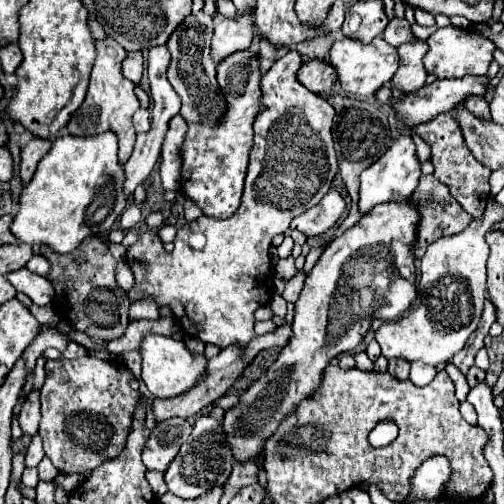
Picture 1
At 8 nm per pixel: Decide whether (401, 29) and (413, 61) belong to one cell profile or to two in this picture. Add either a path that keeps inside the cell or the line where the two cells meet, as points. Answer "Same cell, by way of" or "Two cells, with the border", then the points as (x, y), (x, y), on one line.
Two cells, with the border (397, 47), (401, 46), (401, 44), (404, 44), (405, 42), (412, 42), (415, 38)

